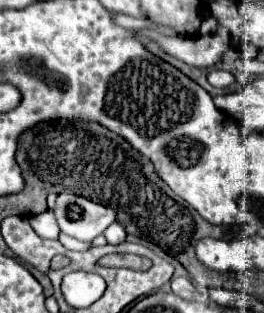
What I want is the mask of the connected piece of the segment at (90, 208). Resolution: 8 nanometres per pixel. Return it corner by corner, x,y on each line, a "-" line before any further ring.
60,194
54,214
60,230
82,242
92,242
116,218
116,212
112,208
76,194

